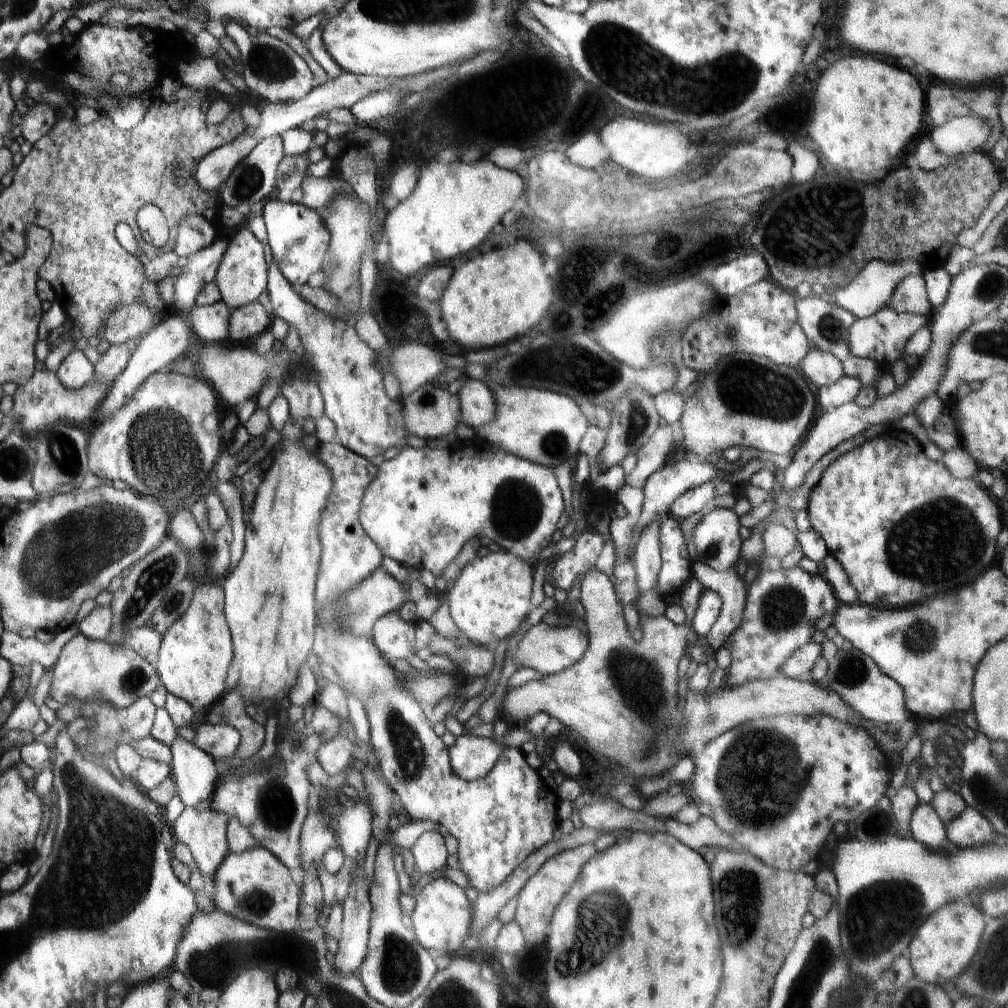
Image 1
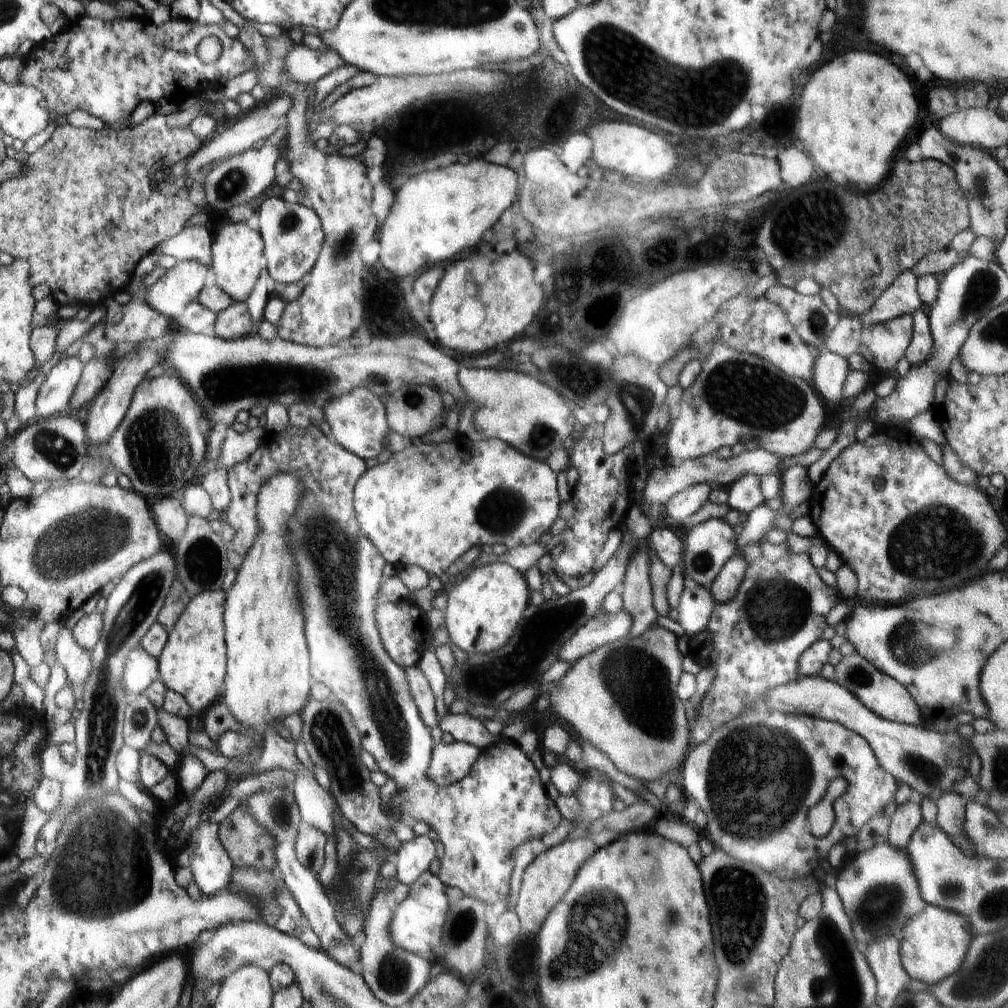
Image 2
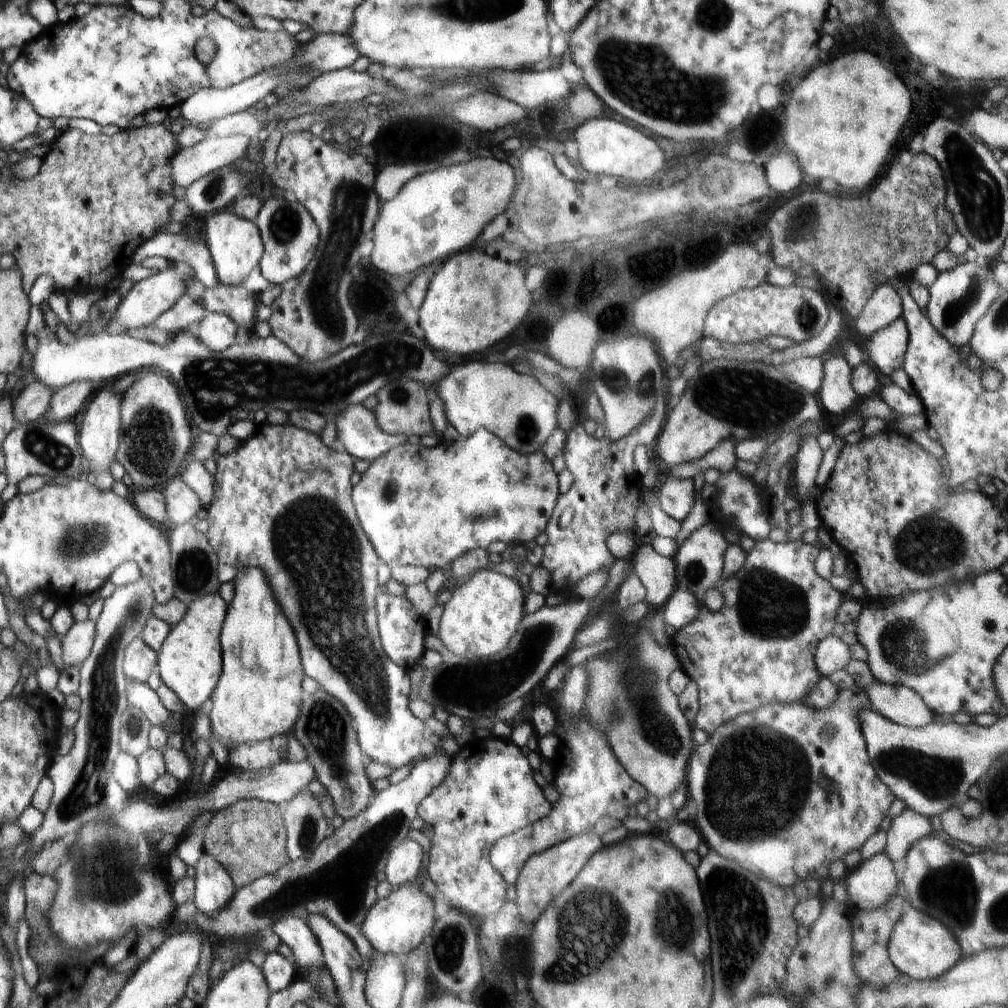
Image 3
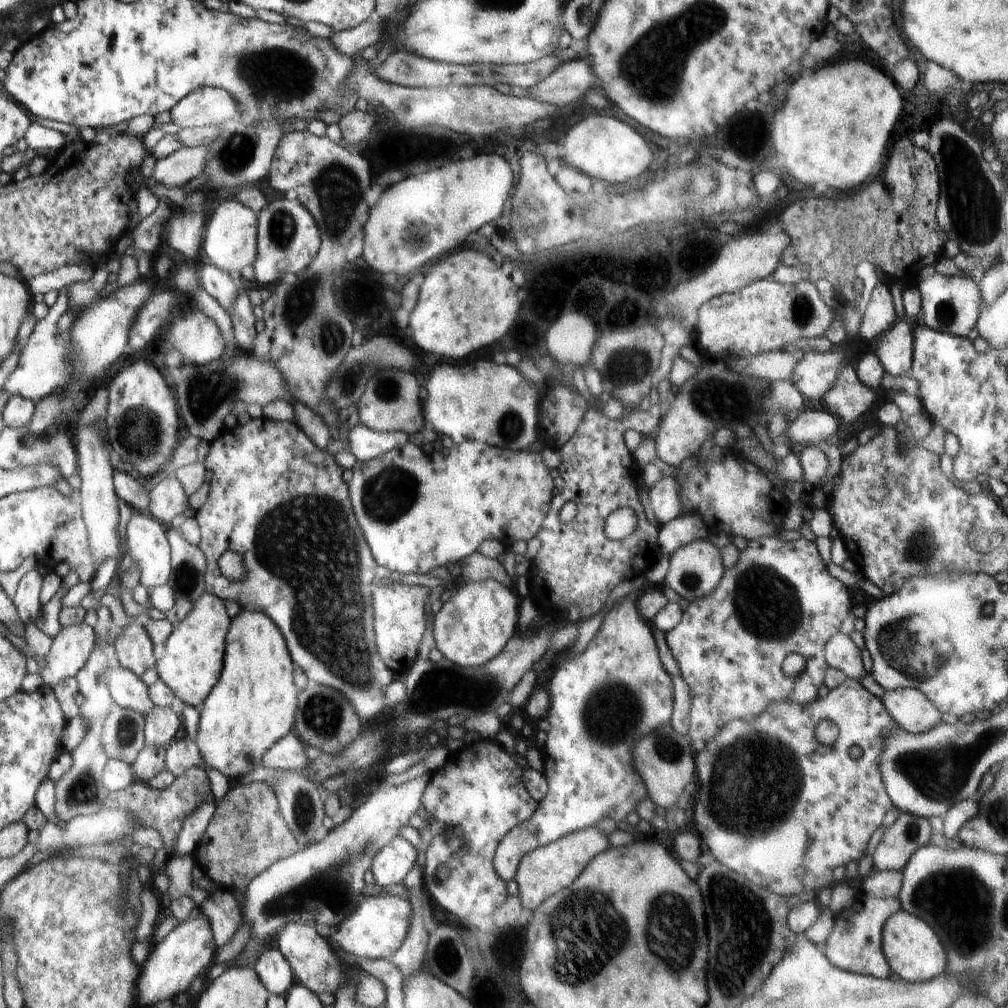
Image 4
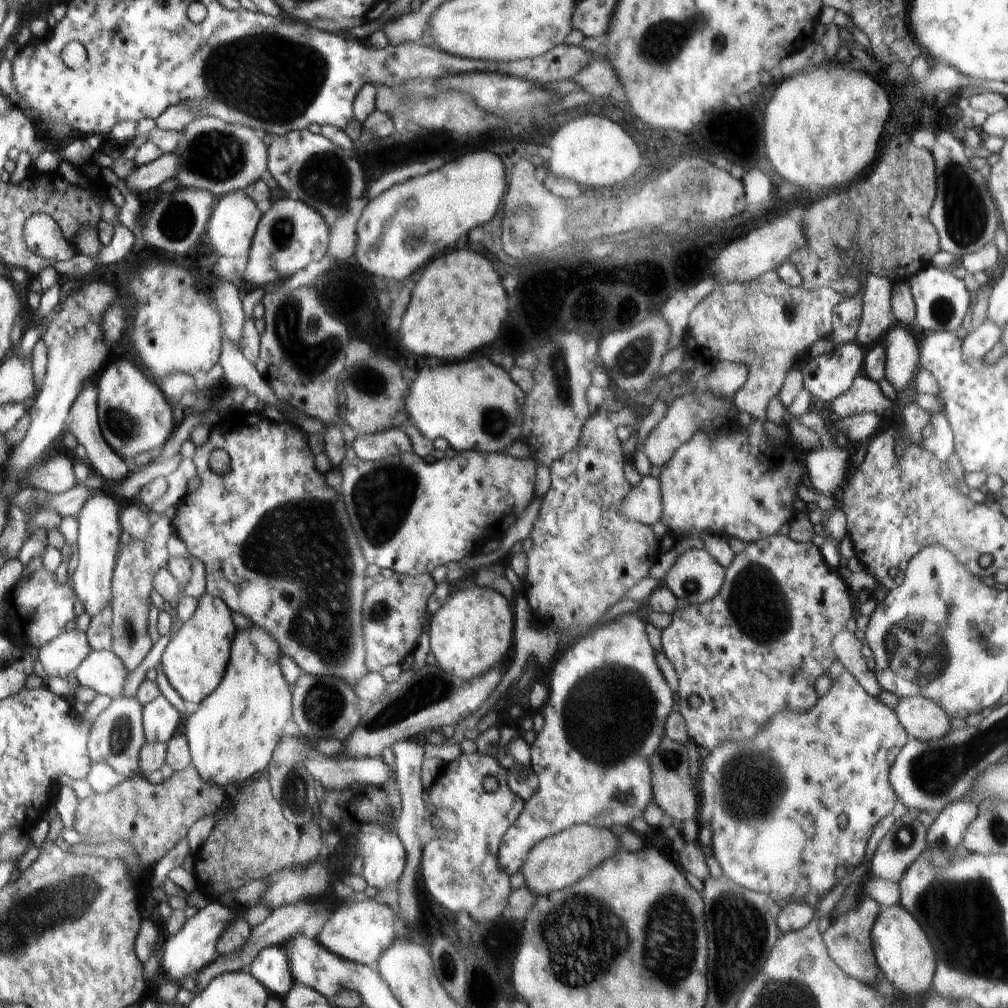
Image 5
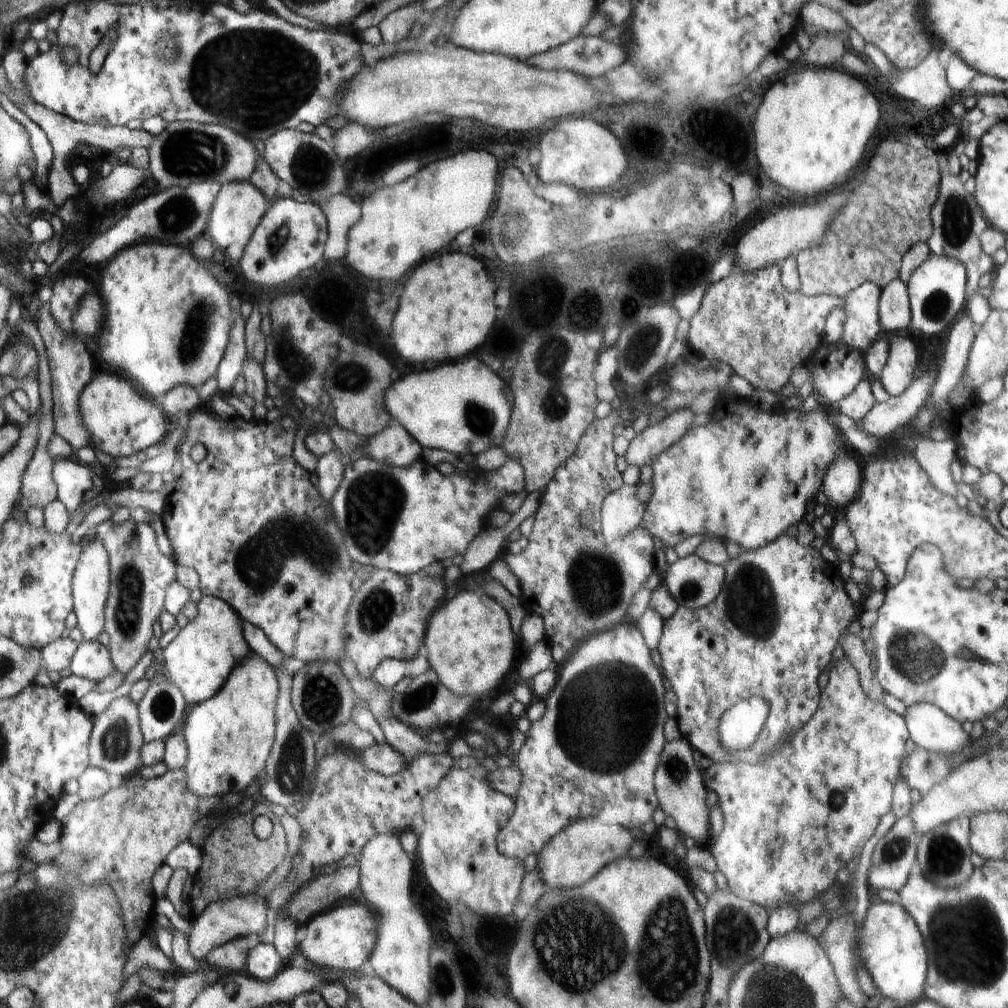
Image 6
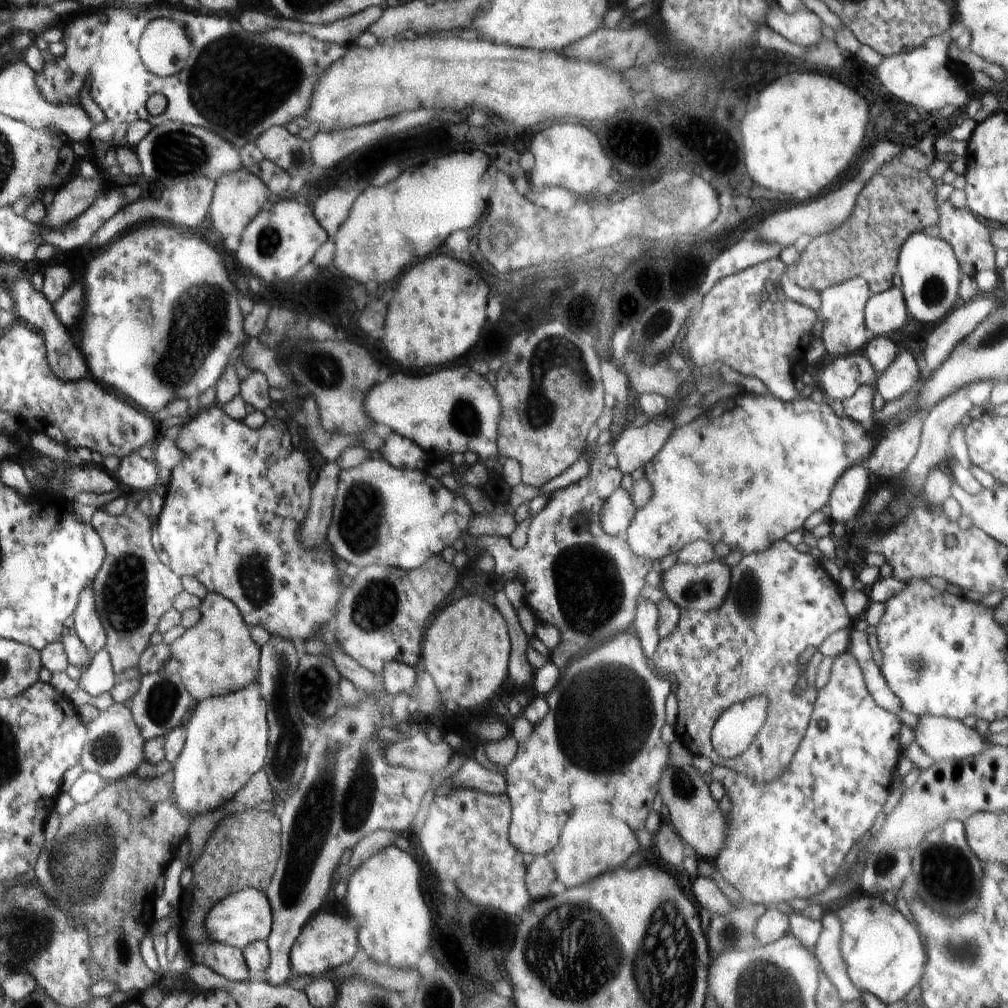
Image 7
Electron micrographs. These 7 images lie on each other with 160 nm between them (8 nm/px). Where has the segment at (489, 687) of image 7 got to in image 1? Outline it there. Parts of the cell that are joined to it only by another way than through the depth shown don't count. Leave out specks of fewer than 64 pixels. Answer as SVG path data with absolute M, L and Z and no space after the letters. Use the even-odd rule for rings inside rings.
M502 549L500 552L490 552L483 558L474 558L460 572L452 589L447 591L446 602L464 640L483 647L490 644L495 646L518 631L532 609L530 598L534 565Z

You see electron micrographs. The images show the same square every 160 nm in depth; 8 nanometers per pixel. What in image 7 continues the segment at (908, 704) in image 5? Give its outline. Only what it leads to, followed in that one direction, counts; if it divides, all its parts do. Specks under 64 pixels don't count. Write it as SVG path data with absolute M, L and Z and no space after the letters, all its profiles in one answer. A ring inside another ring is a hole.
M921 716L913 730L915 741L934 761L968 759L988 747L974 728L948 717Z

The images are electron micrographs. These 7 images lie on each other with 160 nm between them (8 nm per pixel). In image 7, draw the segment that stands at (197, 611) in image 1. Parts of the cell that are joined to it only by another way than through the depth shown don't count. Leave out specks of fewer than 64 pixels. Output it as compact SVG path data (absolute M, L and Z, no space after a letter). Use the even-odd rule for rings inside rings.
M207 593L199 606L200 620L171 645L172 658L182 665L178 672L182 684L196 702L236 692L259 676L261 649L254 642L240 609L228 597Z

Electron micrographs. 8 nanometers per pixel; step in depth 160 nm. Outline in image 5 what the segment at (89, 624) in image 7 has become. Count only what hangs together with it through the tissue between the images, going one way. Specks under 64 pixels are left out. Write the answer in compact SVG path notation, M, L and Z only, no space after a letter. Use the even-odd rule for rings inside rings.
M102 491L90 495L81 514L78 515L78 540L74 548L71 567L74 592L91 618L112 601L112 580L114 564L118 558L118 538L120 538L120 506Z

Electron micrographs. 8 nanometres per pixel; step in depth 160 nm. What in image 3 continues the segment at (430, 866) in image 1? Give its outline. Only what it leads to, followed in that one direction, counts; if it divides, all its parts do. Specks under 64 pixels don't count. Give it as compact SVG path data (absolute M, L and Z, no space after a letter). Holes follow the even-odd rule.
M408 837L395 846L384 870L389 883L400 886L416 877L420 872L423 852L420 844Z

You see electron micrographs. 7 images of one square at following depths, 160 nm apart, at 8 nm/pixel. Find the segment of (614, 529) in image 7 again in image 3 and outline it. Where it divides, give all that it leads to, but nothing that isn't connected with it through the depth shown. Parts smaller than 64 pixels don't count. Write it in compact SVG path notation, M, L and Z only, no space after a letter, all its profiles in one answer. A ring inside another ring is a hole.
M671 476L656 494L660 508L668 516L682 522L695 502L700 482L697 478L680 479Z

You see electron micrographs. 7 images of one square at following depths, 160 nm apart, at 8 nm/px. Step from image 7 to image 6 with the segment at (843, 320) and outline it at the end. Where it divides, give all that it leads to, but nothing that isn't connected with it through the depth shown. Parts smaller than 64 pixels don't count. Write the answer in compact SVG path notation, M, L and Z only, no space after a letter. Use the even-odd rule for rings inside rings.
M866 281L847 294L846 304L842 307L847 314L843 325L842 345L864 354L876 339L883 336L879 317L882 291L875 282Z

